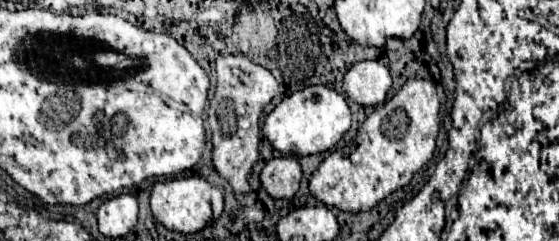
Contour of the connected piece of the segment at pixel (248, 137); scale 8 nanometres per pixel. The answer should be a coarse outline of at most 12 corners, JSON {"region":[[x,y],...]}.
{"region":[[242,54],[216,58],[212,162],[248,192],[260,114],[276,78]]}

